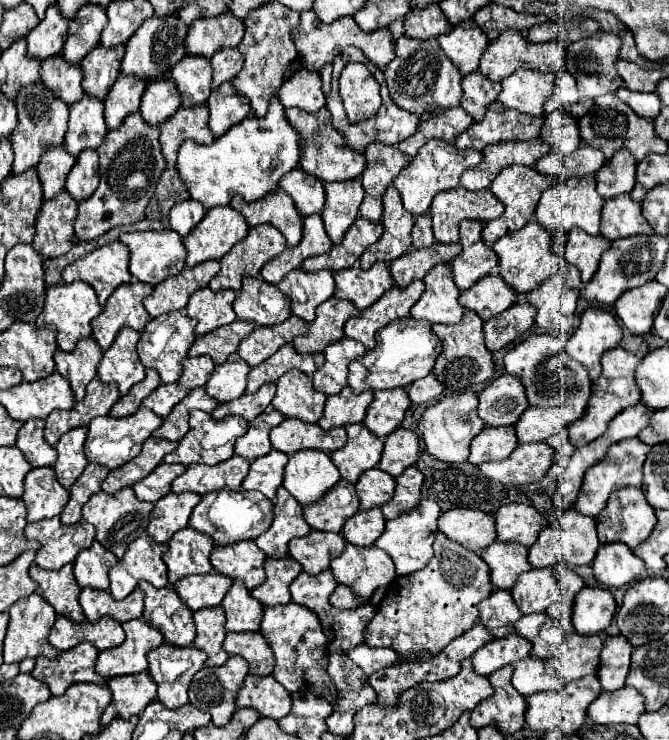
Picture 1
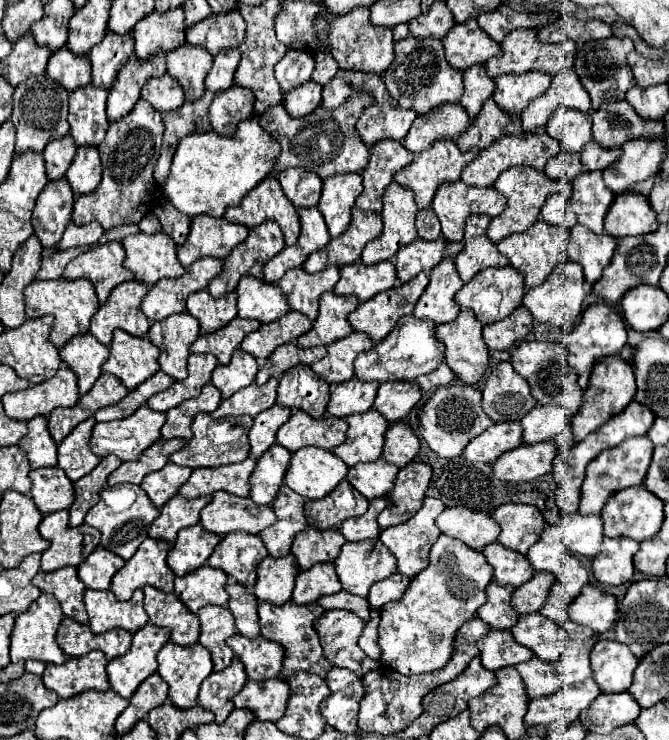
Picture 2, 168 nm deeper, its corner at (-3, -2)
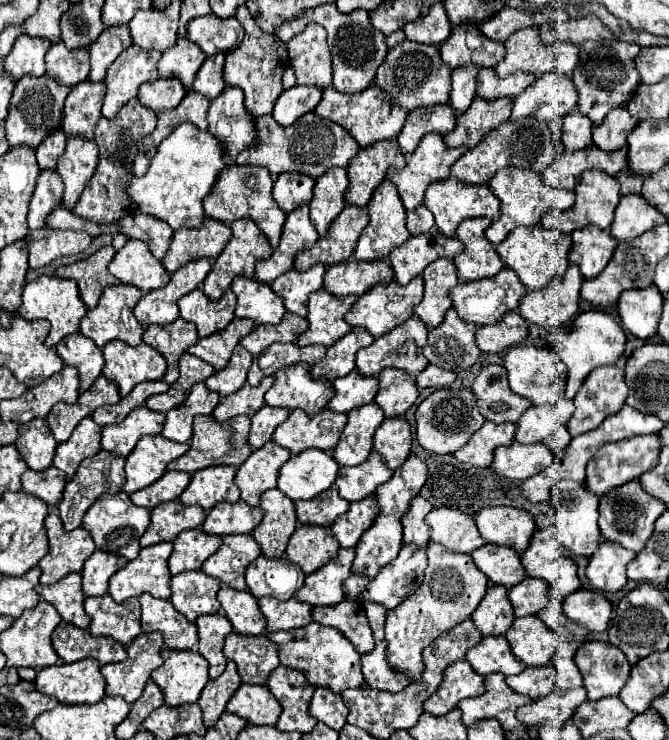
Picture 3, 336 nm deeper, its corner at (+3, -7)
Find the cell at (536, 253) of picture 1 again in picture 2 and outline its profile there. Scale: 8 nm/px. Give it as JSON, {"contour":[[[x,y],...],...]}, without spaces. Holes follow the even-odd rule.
{"contour":[[[538,220],[526,232],[512,234],[512,236],[500,240],[496,246],[498,246],[498,252],[510,260],[510,266],[516,268],[524,276],[524,286],[534,288],[534,286],[540,286],[552,274],[552,270],[558,266],[558,262],[566,260],[568,232],[556,224]]]}

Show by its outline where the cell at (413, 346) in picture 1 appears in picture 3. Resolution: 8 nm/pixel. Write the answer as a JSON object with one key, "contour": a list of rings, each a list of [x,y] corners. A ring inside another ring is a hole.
{"contour":[[[410,317],[408,321],[404,321],[402,325],[394,327],[392,331],[388,331],[386,335],[374,339],[374,343],[366,349],[360,349],[358,355],[356,355],[356,367],[362,375],[378,375],[380,371],[384,371],[386,367],[396,367],[396,369],[402,369],[406,371],[408,375],[418,375],[422,369],[426,369],[428,365],[428,359],[422,355],[422,347],[420,343],[426,343],[426,335],[428,335],[428,329],[426,325],[418,319],[418,317]]]}

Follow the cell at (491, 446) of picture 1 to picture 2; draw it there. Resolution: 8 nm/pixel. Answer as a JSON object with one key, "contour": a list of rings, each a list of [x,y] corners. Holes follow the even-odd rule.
{"contour":[[[498,422],[492,424],[486,432],[472,438],[464,448],[464,458],[470,462],[494,464],[504,452],[514,450],[522,444],[520,422]]]}

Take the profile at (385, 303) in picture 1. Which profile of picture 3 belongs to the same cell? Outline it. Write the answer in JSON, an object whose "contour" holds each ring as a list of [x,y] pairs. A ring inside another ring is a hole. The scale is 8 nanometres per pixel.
{"contour":[[[422,275],[414,277],[406,287],[398,285],[394,279],[386,281],[386,283],[378,283],[372,289],[368,289],[368,293],[364,293],[354,307],[346,313],[346,323],[352,327],[366,327],[374,337],[382,337],[384,333],[388,333],[390,329],[394,329],[396,325],[404,323],[410,315],[414,315],[414,305],[422,299],[424,293],[424,279]]]}

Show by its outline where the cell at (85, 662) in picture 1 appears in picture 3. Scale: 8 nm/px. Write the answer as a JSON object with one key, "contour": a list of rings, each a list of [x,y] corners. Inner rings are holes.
{"contour":[[[82,659],[70,665],[52,665],[36,675],[36,689],[56,697],[64,705],[98,703],[104,693],[104,677],[94,659]]]}

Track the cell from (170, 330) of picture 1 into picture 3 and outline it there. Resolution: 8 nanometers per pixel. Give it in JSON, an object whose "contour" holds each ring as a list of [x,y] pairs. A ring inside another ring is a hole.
{"contour":[[[176,319],[176,321],[172,321],[172,323],[168,323],[168,325],[152,325],[150,327],[150,331],[146,331],[144,335],[144,339],[148,339],[148,333],[152,333],[152,343],[150,345],[154,345],[156,347],[156,341],[154,341],[154,335],[156,333],[160,333],[160,331],[168,331],[170,333],[170,347],[168,347],[168,351],[164,351],[164,359],[168,361],[168,371],[166,371],[166,375],[164,375],[164,381],[168,383],[168,385],[174,385],[174,381],[178,379],[178,359],[180,359],[180,355],[190,347],[190,345],[194,345],[196,341],[198,341],[198,333],[196,333],[196,327],[192,325],[192,323],[188,323],[188,321],[184,321],[184,319]]]}

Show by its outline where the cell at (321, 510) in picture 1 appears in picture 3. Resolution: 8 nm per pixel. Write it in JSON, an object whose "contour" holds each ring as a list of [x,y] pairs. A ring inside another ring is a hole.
{"contour":[[[330,487],[318,497],[308,501],[296,501],[294,505],[296,505],[296,515],[300,523],[330,527],[334,519],[346,511],[350,503],[338,495],[336,487]]]}

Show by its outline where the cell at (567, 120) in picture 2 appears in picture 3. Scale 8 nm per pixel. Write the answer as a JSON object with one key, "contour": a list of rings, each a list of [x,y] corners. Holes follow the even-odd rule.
{"contour":[[[572,109],[562,119],[562,145],[564,151],[580,151],[592,145],[592,121],[578,109]]]}

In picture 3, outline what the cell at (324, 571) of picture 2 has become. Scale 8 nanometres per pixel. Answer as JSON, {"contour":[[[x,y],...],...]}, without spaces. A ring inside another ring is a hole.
{"contour":[[[340,549],[322,569],[314,571],[304,579],[304,587],[294,595],[296,599],[310,605],[336,605],[346,599],[342,583],[350,577],[354,561],[354,549]]]}

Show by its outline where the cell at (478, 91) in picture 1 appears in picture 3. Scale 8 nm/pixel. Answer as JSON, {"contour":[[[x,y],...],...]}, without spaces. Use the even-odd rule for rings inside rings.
{"contour":[[[462,65],[452,71],[452,91],[450,91],[450,105],[462,113],[470,107],[470,101],[476,97],[476,65]]]}

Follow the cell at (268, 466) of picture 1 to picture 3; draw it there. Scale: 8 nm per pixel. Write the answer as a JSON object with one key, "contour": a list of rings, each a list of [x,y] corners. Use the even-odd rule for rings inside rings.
{"contour":[[[268,441],[262,449],[252,451],[246,463],[238,469],[234,481],[240,487],[240,499],[248,505],[260,505],[260,495],[276,487],[280,467],[290,459],[290,451]]]}

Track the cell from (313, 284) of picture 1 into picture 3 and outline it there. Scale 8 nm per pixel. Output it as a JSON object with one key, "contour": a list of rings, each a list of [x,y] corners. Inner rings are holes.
{"contour":[[[322,263],[312,265],[308,271],[290,269],[272,283],[274,293],[284,299],[286,311],[306,317],[306,313],[308,313],[308,309],[306,309],[308,307],[308,295],[322,289],[324,271],[326,271],[326,267]]]}

